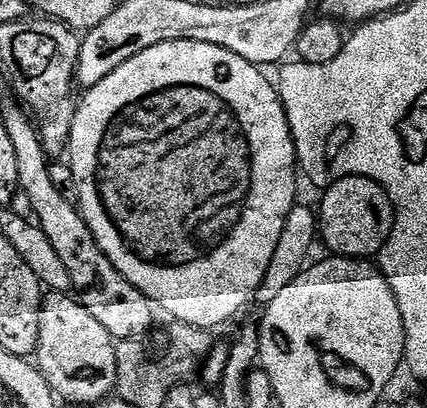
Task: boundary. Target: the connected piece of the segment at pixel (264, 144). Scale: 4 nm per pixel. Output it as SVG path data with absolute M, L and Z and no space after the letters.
M172 40L168 42L160 42L154 46L148 46L146 50L140 50L138 54L132 58L128 58L116 70L112 70L112 74L108 74L106 78L101 80L94 88L89 89L85 93L86 96L77 105L74 114L74 125L70 131L70 146L68 149L68 163L75 178L76 190L76 207L82 213L84 222L88 226L88 230L92 230L92 234L96 238L96 242L100 246L100 250L104 250L104 254L112 262L112 266L116 266L116 270L120 270L120 274L124 274L124 278L128 282L132 282L132 286L136 286L136 290L140 290L152 301L159 309L162 308L167 312L168 317L173 318L180 323L190 324L192 327L217 329L217 324L226 324L246 303L254 300L254 292L260 286L260 282L264 278L265 271L268 270L268 264L275 253L276 242L280 239L280 233L284 229L285 219L289 212L296 205L294 195L298 192L299 173L296 171L296 157L294 154L294 139L290 133L290 123L286 117L286 111L282 105L282 99L278 96L277 87L273 83L266 81L266 76L261 67L257 64L249 64L244 62L244 58L240 58L236 54L232 54L232 50L224 50L220 46L214 46L208 42L196 42L192 40Z

